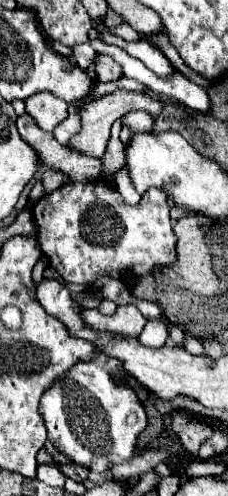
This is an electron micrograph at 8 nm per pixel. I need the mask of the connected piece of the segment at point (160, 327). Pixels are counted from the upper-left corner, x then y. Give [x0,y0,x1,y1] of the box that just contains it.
[137,319,167,349]

